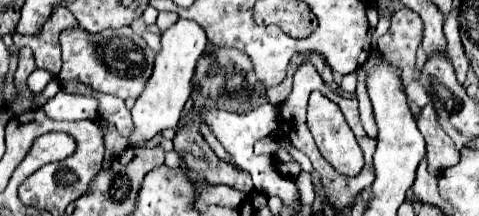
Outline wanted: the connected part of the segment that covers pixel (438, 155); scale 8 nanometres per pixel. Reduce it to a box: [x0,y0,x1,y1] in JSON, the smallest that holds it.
[418,105,460,171]

